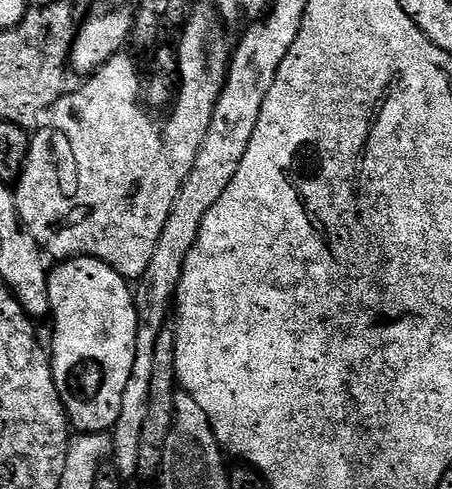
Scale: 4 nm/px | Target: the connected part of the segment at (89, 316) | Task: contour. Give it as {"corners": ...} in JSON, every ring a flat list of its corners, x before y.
{"corners":[[75,256,63,259,49,269,48,298,50,316,54,320,54,345,48,348,48,363,54,375,58,400,66,411,71,429,82,434,106,434,113,429,120,416,120,401,124,398,124,386,132,374,132,362,136,358,136,334,138,333,138,306,135,293,129,288,127,277,112,266,91,256]]}

